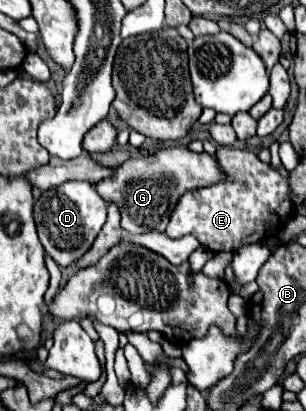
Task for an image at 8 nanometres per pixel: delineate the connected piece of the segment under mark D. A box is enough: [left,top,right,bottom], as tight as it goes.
[34,182,106,266]

